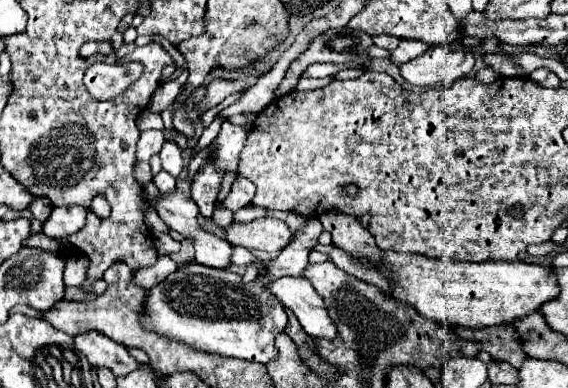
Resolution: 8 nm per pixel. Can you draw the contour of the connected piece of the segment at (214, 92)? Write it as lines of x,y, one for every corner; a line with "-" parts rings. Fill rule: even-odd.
250,75
244,83
228,83
228,81
212,81
210,85
208,85
208,89
206,89
206,97
204,97
204,101
196,107
200,113
204,113
204,111
208,111
208,109
212,109
214,105
218,105
220,101
224,101
228,95
232,95
232,93
238,93
238,91
244,91
244,89
248,89
248,87
252,87
254,83
258,81
258,75

